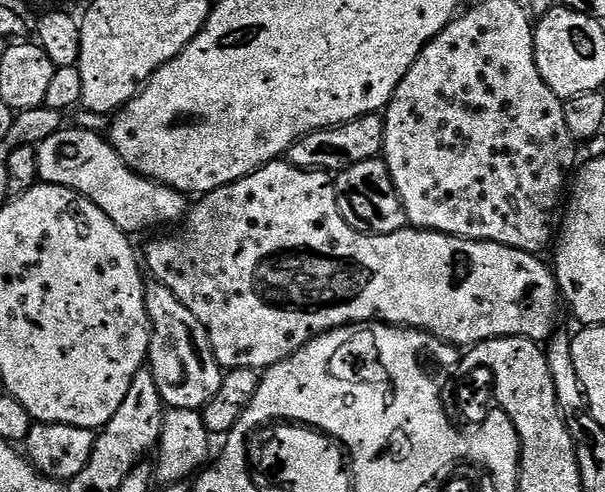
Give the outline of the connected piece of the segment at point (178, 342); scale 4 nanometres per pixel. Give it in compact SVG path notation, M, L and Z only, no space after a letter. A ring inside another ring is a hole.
M155 281L146 285L145 309L148 311L151 328L147 364L156 381L156 387L160 391L163 404L171 409L201 410L219 391L224 376L224 371L211 349L207 329L196 319L196 315L189 311L188 307L176 299L172 291Z

